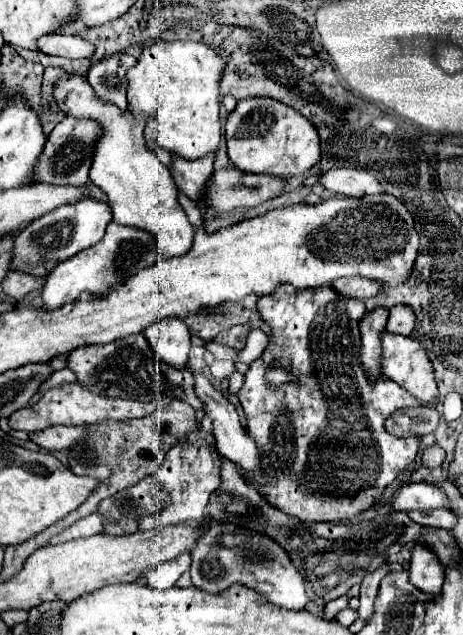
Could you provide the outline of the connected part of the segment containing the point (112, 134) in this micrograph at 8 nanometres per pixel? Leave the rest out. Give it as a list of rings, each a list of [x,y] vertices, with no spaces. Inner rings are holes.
[[[79,73],[59,77],[53,83],[53,99],[59,111],[63,111],[67,117],[93,119],[103,131],[95,143],[89,177],[101,191],[107,193],[109,205],[113,209],[113,221],[153,233],[163,257],[177,257],[187,253],[193,245],[195,229],[177,201],[177,185],[173,183],[169,169],[157,159],[155,151],[145,145],[145,119],[141,115],[133,115],[131,109],[121,111],[115,105],[99,99],[87,79]]]

